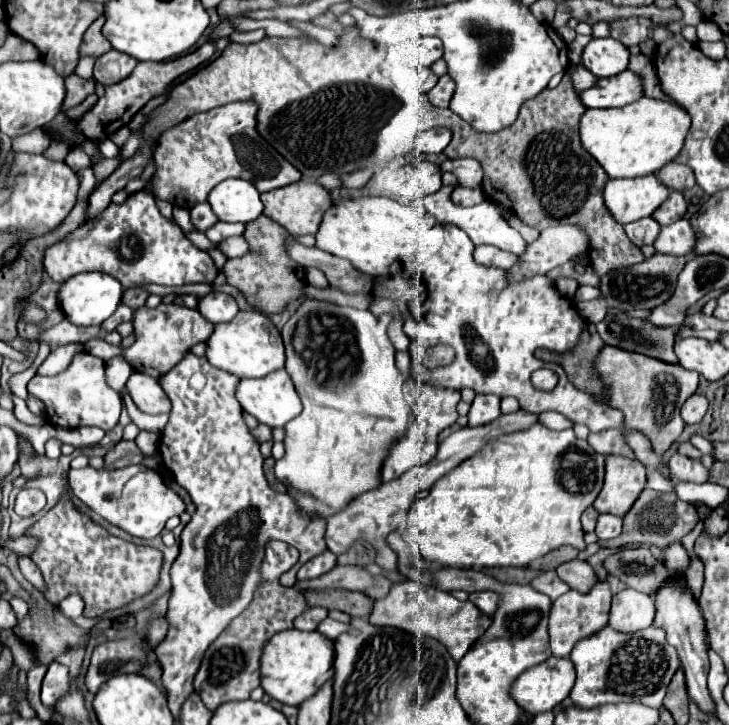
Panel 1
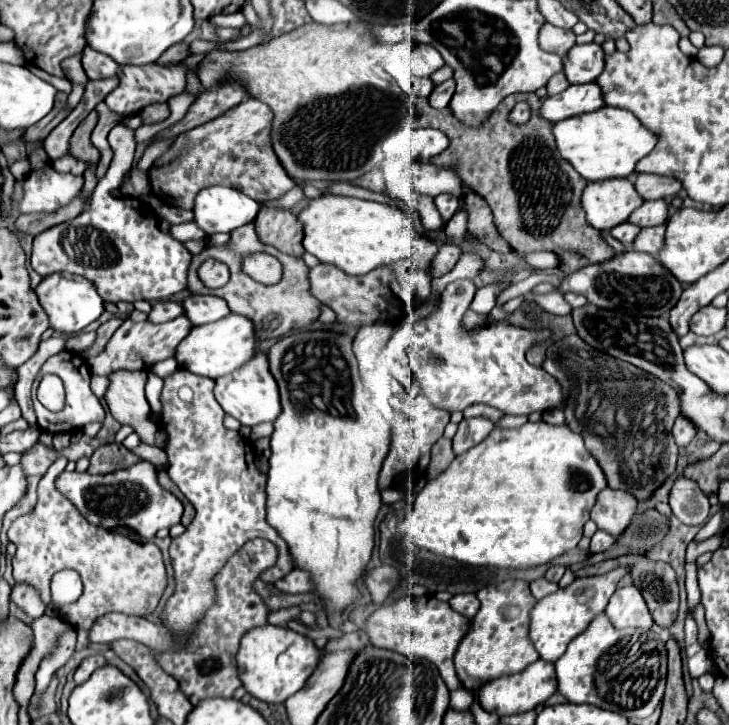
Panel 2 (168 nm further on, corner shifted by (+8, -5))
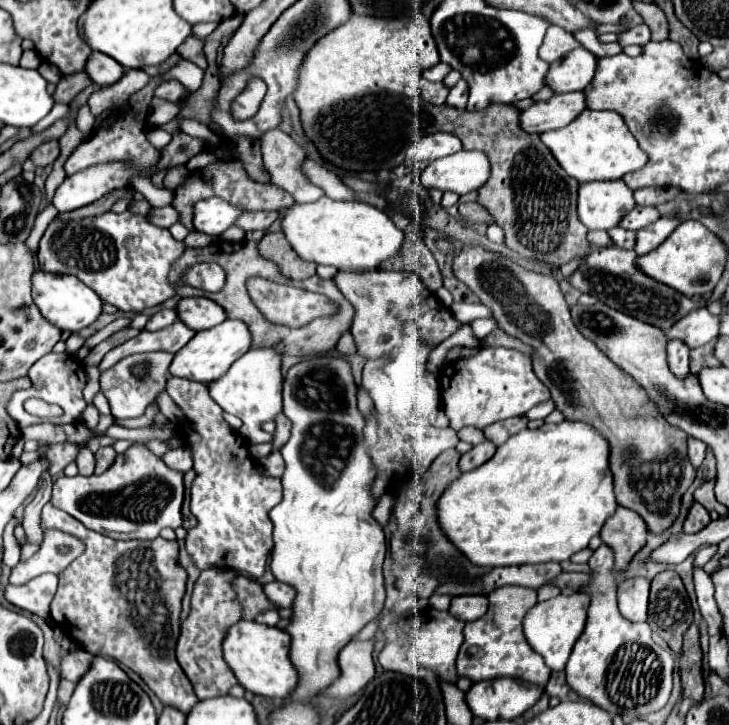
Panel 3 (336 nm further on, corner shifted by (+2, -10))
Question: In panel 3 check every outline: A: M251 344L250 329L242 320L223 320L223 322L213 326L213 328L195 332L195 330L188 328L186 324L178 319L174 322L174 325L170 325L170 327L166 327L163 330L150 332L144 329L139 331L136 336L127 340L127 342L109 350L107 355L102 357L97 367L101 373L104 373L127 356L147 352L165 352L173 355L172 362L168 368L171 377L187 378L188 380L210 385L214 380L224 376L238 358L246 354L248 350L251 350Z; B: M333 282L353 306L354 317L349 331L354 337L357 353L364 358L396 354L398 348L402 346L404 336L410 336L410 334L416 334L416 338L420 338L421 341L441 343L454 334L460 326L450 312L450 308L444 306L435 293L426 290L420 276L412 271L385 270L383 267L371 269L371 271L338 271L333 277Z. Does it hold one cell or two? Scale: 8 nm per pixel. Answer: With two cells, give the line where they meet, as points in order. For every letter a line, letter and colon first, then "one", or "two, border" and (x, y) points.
A: two, border (196, 332), (185, 344), (173, 355)
B: one

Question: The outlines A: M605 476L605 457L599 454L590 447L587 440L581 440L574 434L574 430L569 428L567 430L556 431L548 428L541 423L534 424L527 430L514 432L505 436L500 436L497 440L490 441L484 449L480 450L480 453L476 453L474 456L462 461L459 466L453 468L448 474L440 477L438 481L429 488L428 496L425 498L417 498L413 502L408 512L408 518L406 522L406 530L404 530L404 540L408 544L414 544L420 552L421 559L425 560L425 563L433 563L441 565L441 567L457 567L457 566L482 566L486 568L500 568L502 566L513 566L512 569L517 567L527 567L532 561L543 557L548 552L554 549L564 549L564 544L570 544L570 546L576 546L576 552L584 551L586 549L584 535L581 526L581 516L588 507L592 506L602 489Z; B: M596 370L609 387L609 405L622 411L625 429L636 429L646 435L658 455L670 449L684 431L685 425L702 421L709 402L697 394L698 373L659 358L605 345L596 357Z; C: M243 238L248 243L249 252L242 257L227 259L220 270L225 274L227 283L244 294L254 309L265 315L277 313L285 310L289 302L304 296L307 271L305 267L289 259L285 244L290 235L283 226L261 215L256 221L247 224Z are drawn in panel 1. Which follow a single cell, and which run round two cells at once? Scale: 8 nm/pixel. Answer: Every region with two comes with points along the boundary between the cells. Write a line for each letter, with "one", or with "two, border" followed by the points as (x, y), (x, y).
A: one
B: two, border (695, 393), (692, 393), (680, 406), (680, 414), (685, 424)
C: one

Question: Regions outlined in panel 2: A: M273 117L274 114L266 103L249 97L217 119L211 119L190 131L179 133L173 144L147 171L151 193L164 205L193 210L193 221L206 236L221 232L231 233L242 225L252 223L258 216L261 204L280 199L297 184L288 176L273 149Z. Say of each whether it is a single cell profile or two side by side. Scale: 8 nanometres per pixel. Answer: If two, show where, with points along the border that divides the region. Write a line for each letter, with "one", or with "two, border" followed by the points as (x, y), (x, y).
A: two, border (260, 204), (237, 188), (216, 184), (204, 187), (194, 197), (193, 209)

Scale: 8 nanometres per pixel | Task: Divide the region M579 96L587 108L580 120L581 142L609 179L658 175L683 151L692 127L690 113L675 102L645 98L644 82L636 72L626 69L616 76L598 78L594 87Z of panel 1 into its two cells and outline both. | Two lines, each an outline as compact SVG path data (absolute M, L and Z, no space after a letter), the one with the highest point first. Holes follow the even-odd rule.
M626 69L616 76L598 78L594 87L579 96L587 109L620 108L644 97L644 82L636 72Z
M642 97L620 108L590 108L580 120L584 149L601 164L609 179L658 175L683 151L692 127L690 113L675 102Z

